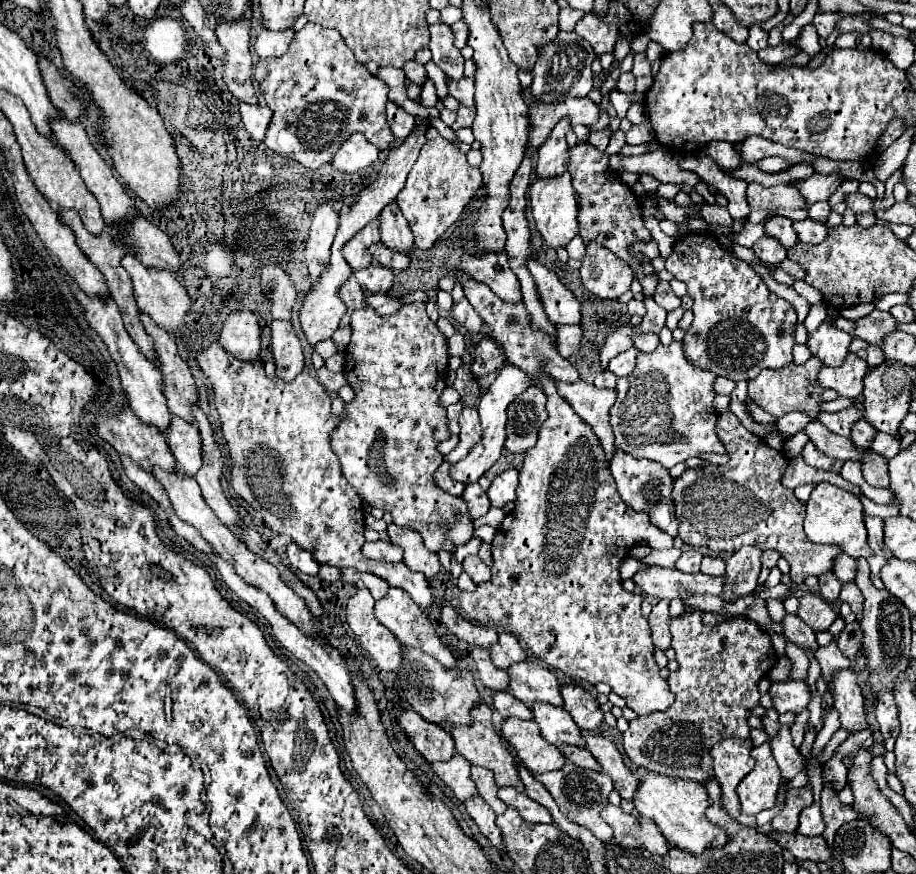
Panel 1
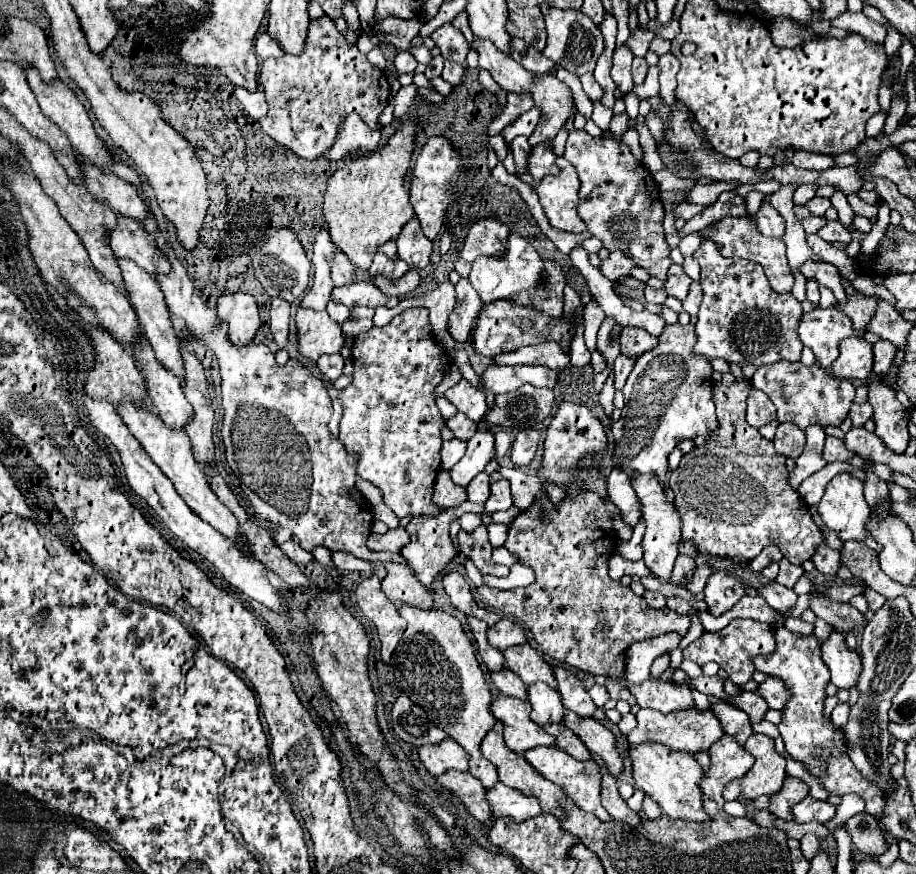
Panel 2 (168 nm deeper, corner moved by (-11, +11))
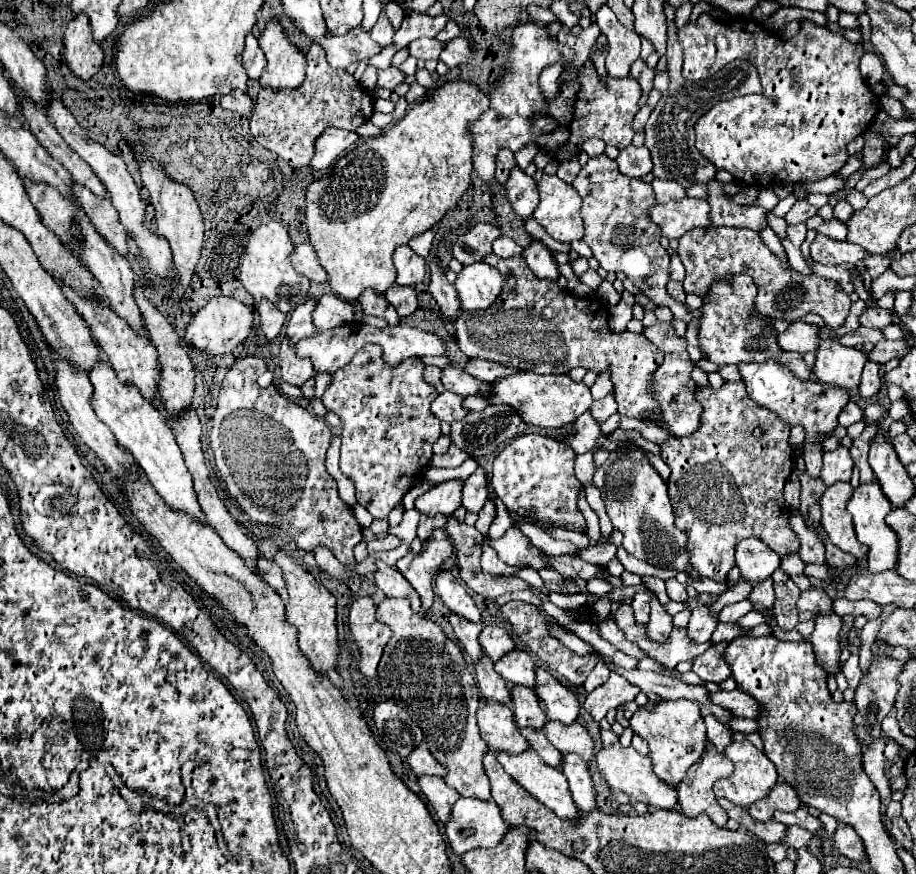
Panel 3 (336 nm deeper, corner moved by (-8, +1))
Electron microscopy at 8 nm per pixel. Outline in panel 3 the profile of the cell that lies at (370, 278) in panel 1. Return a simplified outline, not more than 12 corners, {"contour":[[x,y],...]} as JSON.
{"contour":[[395,284],[385,292],[385,300],[401,318],[417,308],[413,288]]}

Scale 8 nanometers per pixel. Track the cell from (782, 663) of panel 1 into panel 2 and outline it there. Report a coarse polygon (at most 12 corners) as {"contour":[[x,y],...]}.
{"contour":[[776,628],[756,670],[790,684],[778,730],[830,794],[860,794],[882,816],[884,796],[846,754],[822,714],[828,666],[820,644]]}

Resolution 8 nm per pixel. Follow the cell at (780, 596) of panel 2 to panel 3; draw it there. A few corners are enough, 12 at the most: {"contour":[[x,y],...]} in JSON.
{"contour":[[773,578],[753,586],[751,602],[771,608],[775,602]]}

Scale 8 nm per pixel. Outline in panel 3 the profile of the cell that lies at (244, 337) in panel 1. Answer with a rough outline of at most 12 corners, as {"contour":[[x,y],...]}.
{"contour":[[227,296],[193,314],[183,344],[227,354],[247,338],[253,314]]}

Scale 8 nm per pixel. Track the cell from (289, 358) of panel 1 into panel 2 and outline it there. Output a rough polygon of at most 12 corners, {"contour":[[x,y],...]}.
{"contour":[[270,304],[270,332],[278,348],[288,346],[290,304]]}

